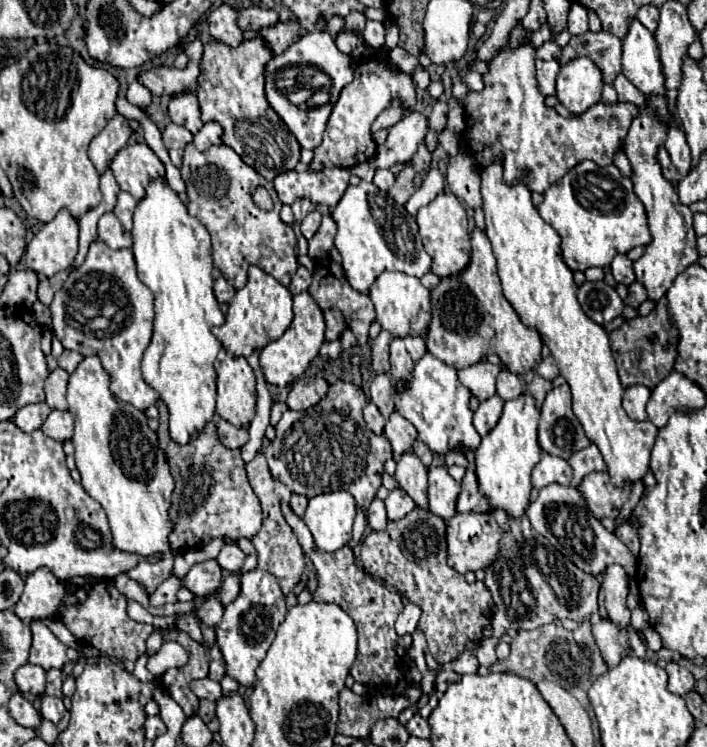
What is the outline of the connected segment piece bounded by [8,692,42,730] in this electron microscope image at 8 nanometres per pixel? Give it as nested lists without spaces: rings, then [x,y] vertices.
[[[20,692],[10,698],[10,706],[8,706],[8,708],[10,708],[10,716],[12,716],[20,726],[24,726],[24,728],[36,730],[36,728],[40,726],[40,722],[42,722],[38,710],[34,710],[34,706],[32,706],[28,700],[24,700]]]

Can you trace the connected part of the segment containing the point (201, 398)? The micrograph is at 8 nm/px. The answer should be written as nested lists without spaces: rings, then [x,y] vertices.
[[[156,180],[148,186],[146,198],[138,202],[134,212],[134,258],[138,266],[138,278],[154,292],[156,298],[156,318],[154,334],[150,346],[142,358],[142,376],[144,382],[160,394],[160,400],[170,412],[170,438],[176,444],[190,444],[208,422],[214,420],[216,404],[216,370],[214,360],[220,350],[218,338],[212,334],[212,328],[224,324],[224,314],[212,292],[212,250],[208,230],[186,212],[186,206],[178,200],[176,192],[168,188],[164,180]]]

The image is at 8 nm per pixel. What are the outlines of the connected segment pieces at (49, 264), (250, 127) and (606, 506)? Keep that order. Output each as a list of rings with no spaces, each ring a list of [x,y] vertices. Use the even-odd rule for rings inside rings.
[[[62,208],[50,222],[42,224],[26,248],[26,264],[40,276],[54,276],[70,268],[78,252],[78,220]]]
[[[262,36],[242,40],[236,48],[218,40],[208,40],[204,44],[196,90],[202,110],[202,122],[218,122],[224,128],[224,144],[230,146],[248,166],[252,166],[268,180],[286,170],[288,158],[292,158],[294,170],[300,156],[298,140],[266,100],[264,68],[270,58],[272,48]]]
[[[590,472],[588,476],[582,478],[582,482],[576,488],[582,492],[586,506],[598,520],[602,520],[602,518],[616,520],[624,502],[628,500],[632,482],[614,486],[610,482],[608,472]]]

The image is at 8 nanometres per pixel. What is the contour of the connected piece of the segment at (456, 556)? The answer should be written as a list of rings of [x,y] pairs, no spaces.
[[[490,512],[456,514],[454,518],[448,520],[448,564],[460,574],[486,570],[498,558],[500,540],[502,540],[502,528],[496,524]]]

